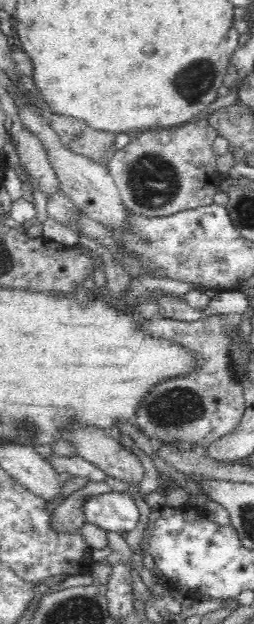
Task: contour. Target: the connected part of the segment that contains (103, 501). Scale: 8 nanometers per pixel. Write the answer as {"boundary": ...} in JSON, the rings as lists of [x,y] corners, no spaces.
{"boundary":[[[110,491],[93,496],[85,506],[87,522],[108,532],[130,532],[140,522],[138,506],[130,492]]]}

